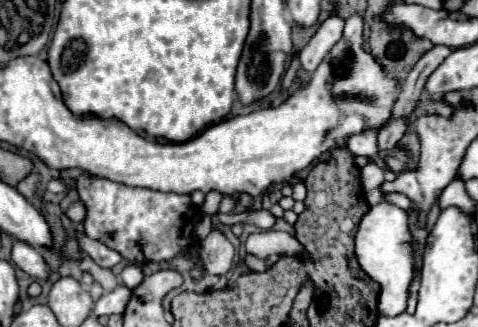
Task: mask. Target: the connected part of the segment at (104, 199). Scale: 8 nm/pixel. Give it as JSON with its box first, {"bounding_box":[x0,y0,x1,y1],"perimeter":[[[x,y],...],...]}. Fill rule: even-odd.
{"bounding_box":[78,174,200,262],"perimeter":[[[82,174],[78,178],[78,192],[80,192],[80,200],[86,204],[86,220],[84,220],[84,232],[90,238],[96,238],[100,242],[104,242],[106,246],[118,250],[126,260],[130,262],[152,262],[152,260],[168,260],[174,258],[180,250],[188,250],[194,242],[192,234],[194,226],[200,220],[200,210],[196,206],[192,206],[190,196],[188,194],[176,194],[176,192],[156,192],[156,190],[148,190],[148,188],[130,188],[106,178],[96,178],[96,176],[88,176]]]}

